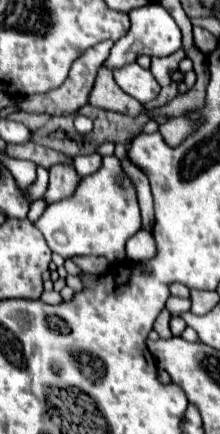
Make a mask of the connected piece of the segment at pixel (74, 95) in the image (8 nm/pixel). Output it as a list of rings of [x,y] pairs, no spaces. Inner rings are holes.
[[[110,40],[110,42],[100,42],[100,44],[92,46],[92,48],[88,48],[88,52],[84,52],[84,56],[80,56],[80,58],[72,64],[70,74],[68,74],[66,82],[64,82],[60,88],[56,88],[56,90],[52,90],[52,92],[48,92],[48,94],[36,94],[36,96],[22,98],[22,100],[18,102],[18,106],[20,106],[24,112],[44,112],[44,114],[50,114],[50,116],[62,116],[62,114],[72,114],[72,112],[76,112],[78,108],[82,108],[84,104],[88,104],[88,92],[90,92],[92,86],[94,86],[96,72],[98,72],[98,68],[106,62],[106,58],[110,56],[112,46],[114,46],[114,42]]]

